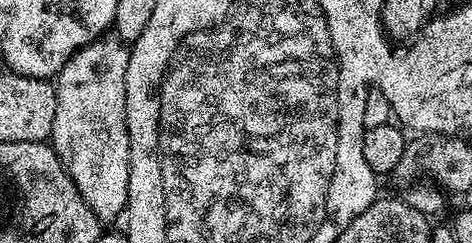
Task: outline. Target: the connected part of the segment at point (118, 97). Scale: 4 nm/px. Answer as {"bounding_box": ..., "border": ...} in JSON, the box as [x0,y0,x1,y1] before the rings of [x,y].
{"bounding_box":[51,37,130,221],"border":[[[102,37],[96,39],[94,43],[89,43],[86,47],[81,47],[63,65],[63,69],[55,76],[55,86],[57,89],[57,104],[55,105],[55,125],[51,136],[51,146],[61,159],[61,164],[65,166],[65,171],[73,178],[73,183],[79,189],[83,201],[97,214],[98,219],[108,221],[117,214],[126,210],[129,202],[129,134],[125,124],[125,78],[127,77],[127,61],[129,60],[130,48],[122,40],[116,37]]]}

